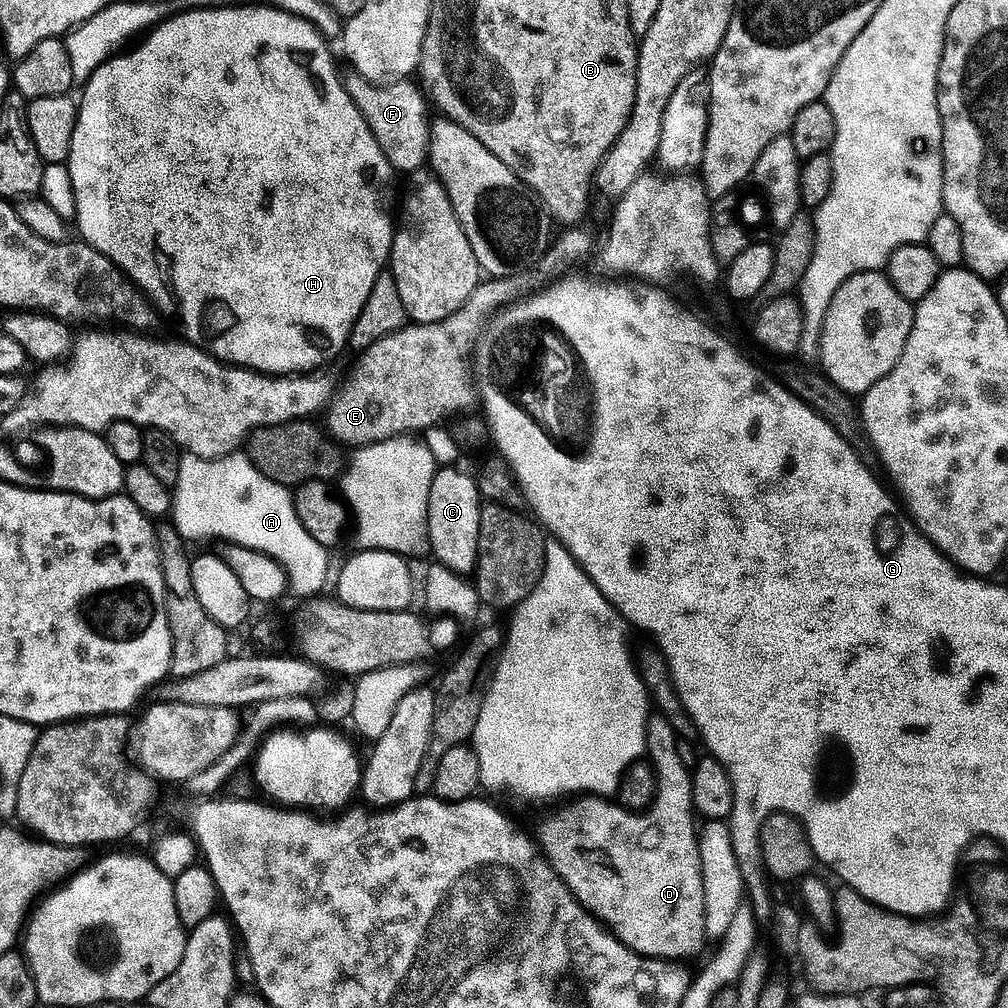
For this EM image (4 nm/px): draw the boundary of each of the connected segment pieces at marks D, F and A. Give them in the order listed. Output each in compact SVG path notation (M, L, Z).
M661 714L649 715L648 734L654 738L654 752L656 748L660 755L658 791L652 807L641 814L629 812L612 802L601 802L596 798L583 799L584 802L573 808L559 811L554 823L546 829L546 855L552 863L552 869L560 875L562 882L566 882L576 901L631 952L656 962L680 962L676 960L688 960L698 955L708 940L704 917L704 871L697 817L692 802L692 772L678 758L678 735L667 717Z
M352 74L346 83L350 98L354 98L354 106L358 106L362 118L366 118L393 170L403 174L421 171L428 164L428 147L432 141L432 124L428 120L430 104L425 93L411 79L379 85Z
M185 455L180 464L180 473L174 483L174 503L170 513L174 526L185 541L225 540L223 543L238 548L249 548L273 556L286 569L288 579L294 585L294 592L303 598L316 598L328 584L329 549L323 548L302 526L296 513L293 493L278 482L270 482L266 474L259 472L247 455L224 456L221 460L203 460L197 456Z

